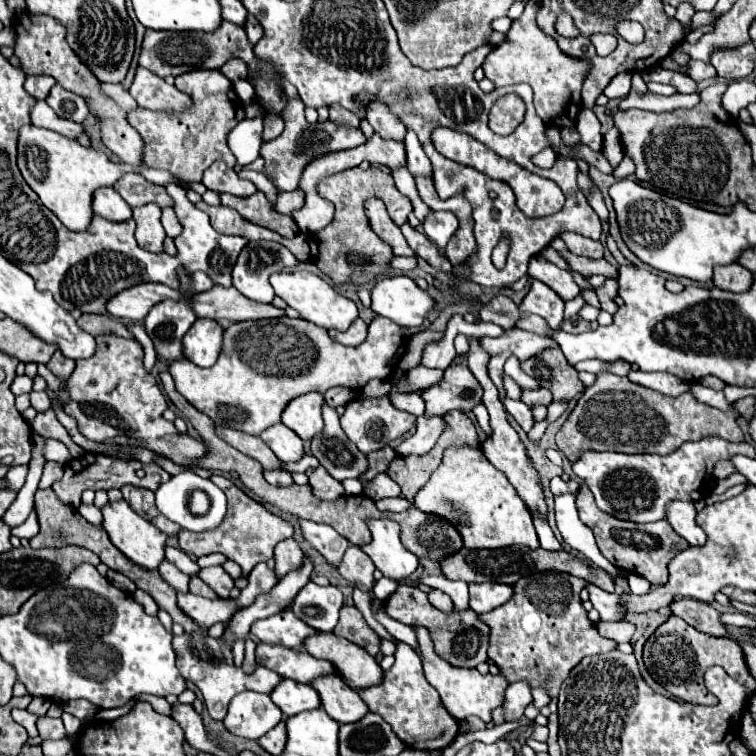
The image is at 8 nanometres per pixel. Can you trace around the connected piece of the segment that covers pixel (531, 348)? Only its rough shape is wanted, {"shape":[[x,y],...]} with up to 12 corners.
{"shape":[[514,327],[496,339],[480,337],[488,355],[510,351],[520,361],[558,349],[548,337]]}

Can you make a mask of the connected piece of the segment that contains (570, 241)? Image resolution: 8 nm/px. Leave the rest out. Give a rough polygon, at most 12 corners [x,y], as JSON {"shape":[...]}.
{"shape":[[564,233],[570,253],[600,259],[604,247],[578,233]]}

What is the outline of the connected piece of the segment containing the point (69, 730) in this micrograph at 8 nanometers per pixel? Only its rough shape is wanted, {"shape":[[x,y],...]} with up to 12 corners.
{"shape":[[69,713],[62,715],[66,735],[77,734],[81,721]]}

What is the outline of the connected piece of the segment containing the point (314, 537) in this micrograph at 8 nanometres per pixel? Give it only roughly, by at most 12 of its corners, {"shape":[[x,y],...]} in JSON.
{"shape":[[298,519],[304,539],[336,567],[348,541],[330,525]]}

